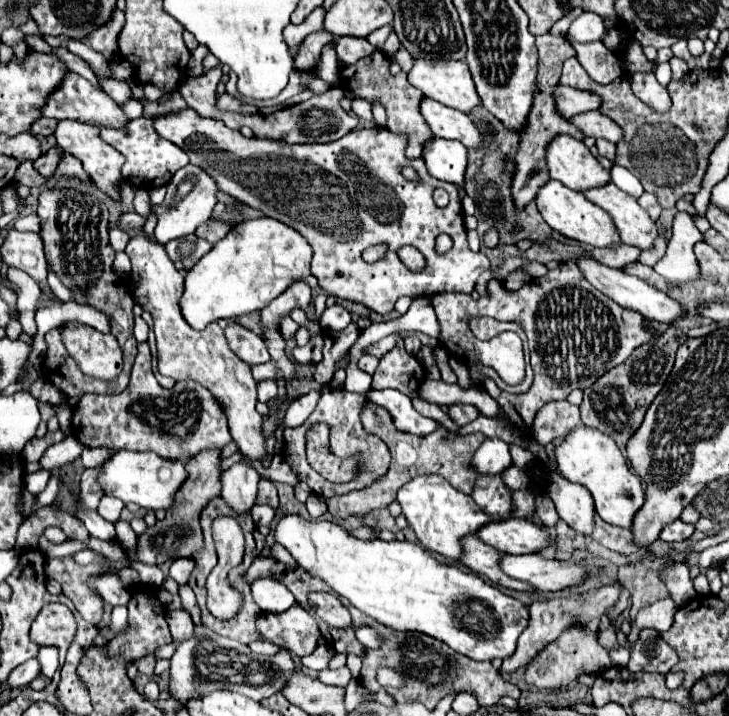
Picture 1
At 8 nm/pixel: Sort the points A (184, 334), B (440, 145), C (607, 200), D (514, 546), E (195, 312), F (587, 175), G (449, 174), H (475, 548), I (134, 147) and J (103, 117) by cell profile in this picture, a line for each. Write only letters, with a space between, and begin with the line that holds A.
A
B G
C
D
E
F
H
I
J

